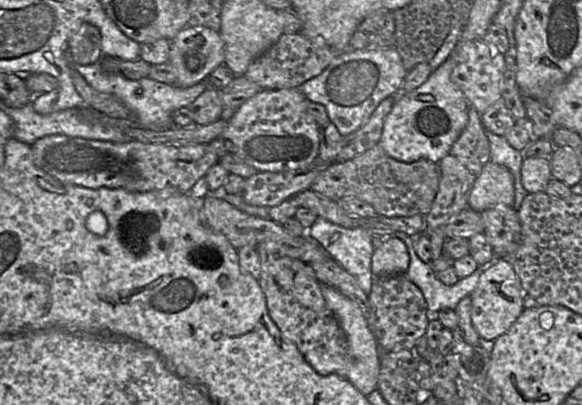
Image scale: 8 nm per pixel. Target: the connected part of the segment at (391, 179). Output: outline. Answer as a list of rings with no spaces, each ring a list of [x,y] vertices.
[[[376,144],[363,154],[341,163],[333,163],[313,181],[310,190],[335,202],[358,198],[372,205],[378,215],[388,218],[426,216],[439,188],[438,163],[419,159],[412,163],[397,161]]]

